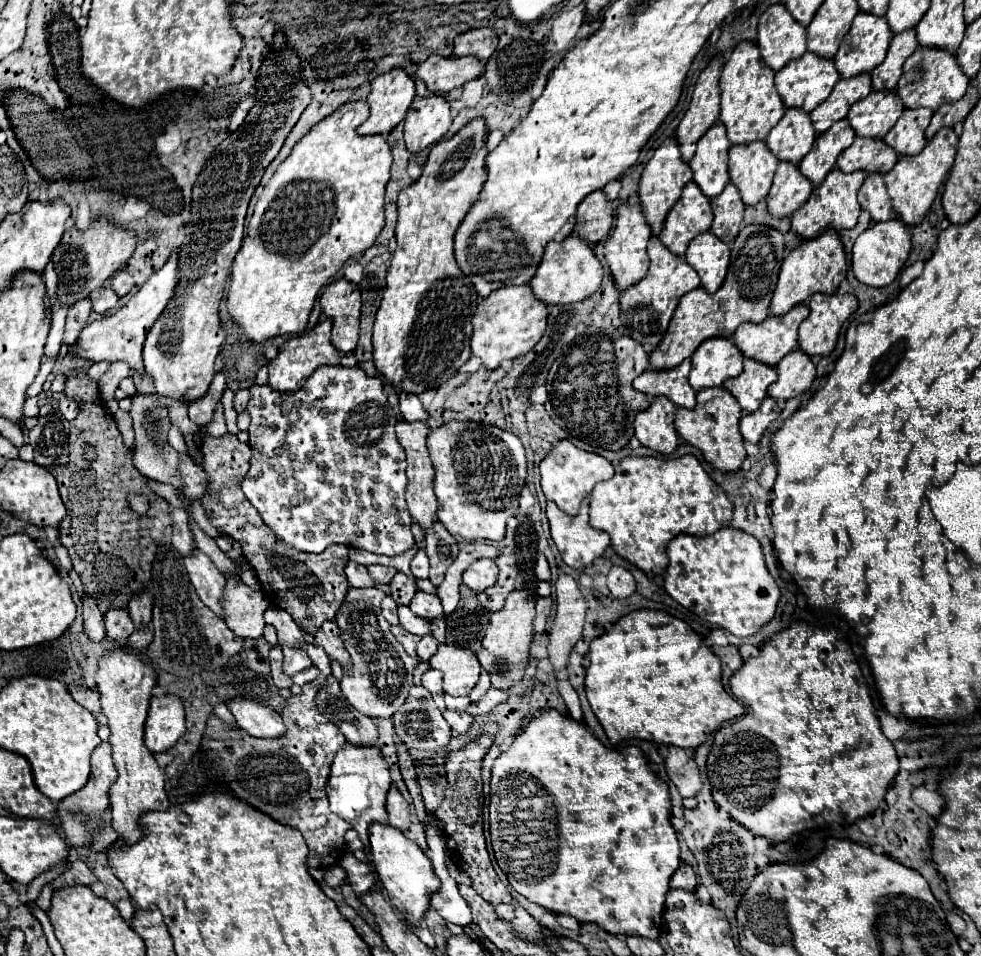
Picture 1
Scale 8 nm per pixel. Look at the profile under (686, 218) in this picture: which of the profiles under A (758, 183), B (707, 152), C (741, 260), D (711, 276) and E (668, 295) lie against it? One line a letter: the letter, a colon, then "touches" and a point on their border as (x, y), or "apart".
A: apart
B: touches (700, 189)
C: apart
D: touches (692, 239)
E: touches (669, 249)

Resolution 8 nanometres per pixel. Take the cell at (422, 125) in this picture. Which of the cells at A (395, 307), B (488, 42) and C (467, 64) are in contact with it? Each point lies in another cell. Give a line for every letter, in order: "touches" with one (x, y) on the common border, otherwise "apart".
A: touches (438, 141)
B: apart
C: touches (437, 92)

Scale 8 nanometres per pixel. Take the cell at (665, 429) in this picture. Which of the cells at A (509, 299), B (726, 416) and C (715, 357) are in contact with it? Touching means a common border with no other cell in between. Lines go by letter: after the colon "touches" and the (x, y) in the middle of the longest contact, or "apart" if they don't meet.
A: apart
B: touches (673, 422)
C: apart

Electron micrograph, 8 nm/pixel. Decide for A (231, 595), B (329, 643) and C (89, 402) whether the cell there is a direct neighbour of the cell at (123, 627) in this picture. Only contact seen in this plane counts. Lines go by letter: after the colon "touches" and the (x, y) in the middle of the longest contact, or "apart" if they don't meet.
A: apart
B: apart
C: touches (116, 608)

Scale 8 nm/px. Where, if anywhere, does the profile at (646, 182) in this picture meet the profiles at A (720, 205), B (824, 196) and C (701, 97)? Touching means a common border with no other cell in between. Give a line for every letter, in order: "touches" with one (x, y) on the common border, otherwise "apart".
A: apart
B: apart
C: touches (679, 150)

